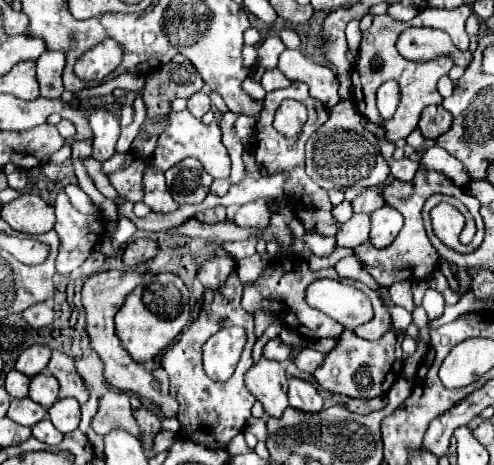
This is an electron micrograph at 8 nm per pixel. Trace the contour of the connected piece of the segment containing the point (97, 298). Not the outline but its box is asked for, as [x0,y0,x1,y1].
[82,265,178,417]

